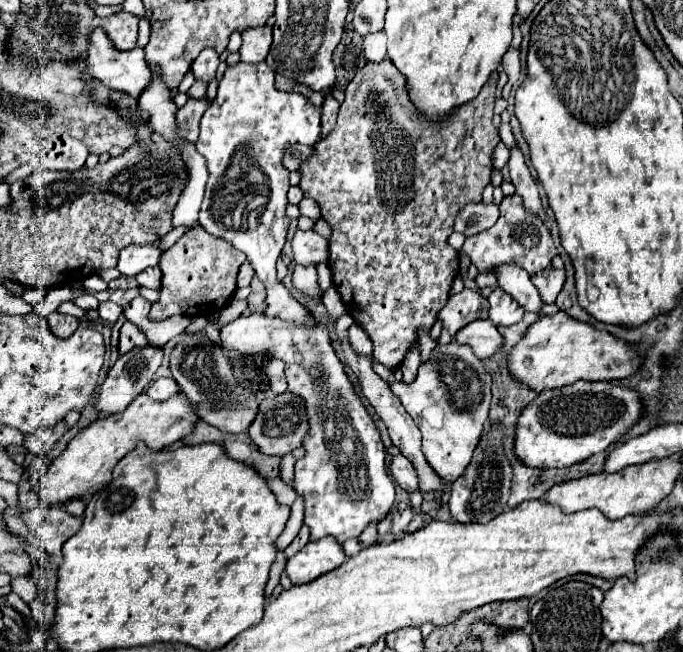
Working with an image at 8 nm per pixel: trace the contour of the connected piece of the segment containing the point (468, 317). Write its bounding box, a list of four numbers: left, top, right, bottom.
[439,288,489,336]

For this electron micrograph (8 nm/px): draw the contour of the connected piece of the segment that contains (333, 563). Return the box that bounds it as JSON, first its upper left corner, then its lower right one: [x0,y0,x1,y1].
[285,536,345,586]

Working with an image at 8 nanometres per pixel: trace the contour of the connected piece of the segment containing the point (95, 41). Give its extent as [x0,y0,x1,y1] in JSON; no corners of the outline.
[87,30,153,98]

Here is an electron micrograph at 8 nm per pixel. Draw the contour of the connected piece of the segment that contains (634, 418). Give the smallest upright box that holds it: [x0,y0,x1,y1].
[515,382,643,468]

